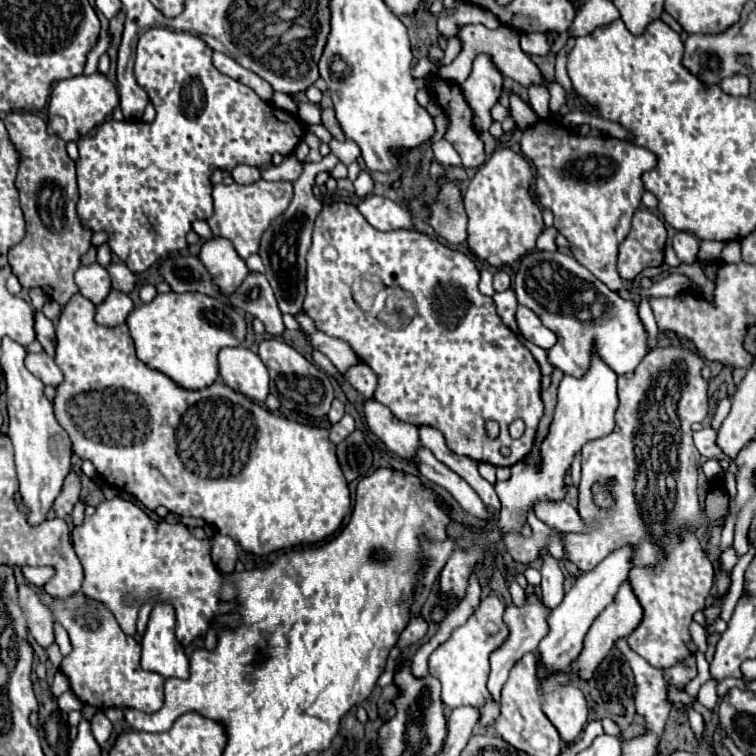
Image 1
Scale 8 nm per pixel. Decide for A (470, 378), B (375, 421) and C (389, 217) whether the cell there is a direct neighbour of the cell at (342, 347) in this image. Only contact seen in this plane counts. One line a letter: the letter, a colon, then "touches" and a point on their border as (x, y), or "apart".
A: touches (332, 336)
B: apart
C: apart

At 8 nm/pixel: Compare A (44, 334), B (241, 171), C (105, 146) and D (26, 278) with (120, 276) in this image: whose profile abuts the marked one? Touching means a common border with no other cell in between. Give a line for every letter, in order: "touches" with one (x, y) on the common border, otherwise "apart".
A: apart
B: apart
C: touches (129, 268)
D: apart

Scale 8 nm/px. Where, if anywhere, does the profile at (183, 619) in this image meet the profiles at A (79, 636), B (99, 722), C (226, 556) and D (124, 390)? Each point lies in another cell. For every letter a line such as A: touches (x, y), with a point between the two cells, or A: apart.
A: touches (110, 611)
B: apart
C: touches (213, 561)
D: touches (142, 507)

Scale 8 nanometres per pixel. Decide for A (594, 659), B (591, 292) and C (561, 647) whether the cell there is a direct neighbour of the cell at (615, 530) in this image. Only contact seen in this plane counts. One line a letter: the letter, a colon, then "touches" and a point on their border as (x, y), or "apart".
A: touches (640, 605)
B: touches (639, 361)
C: touches (611, 552)

